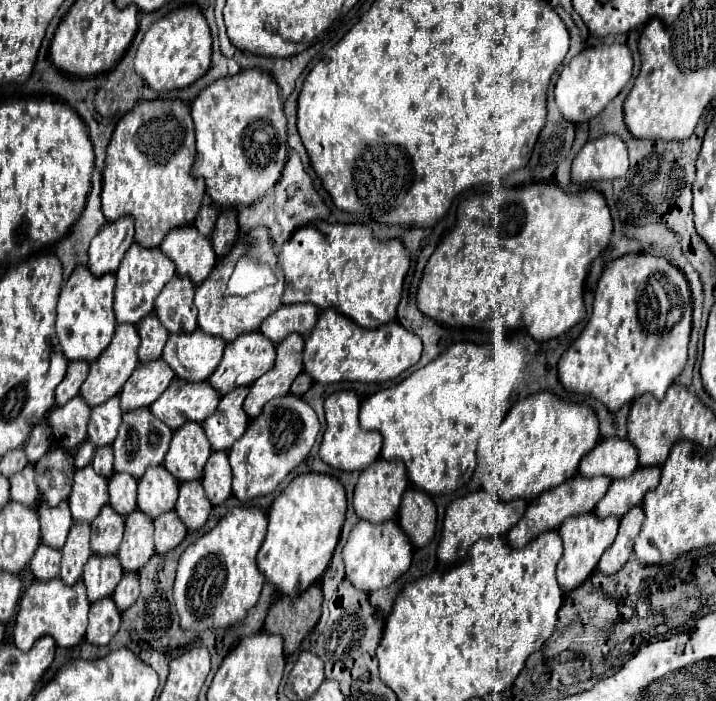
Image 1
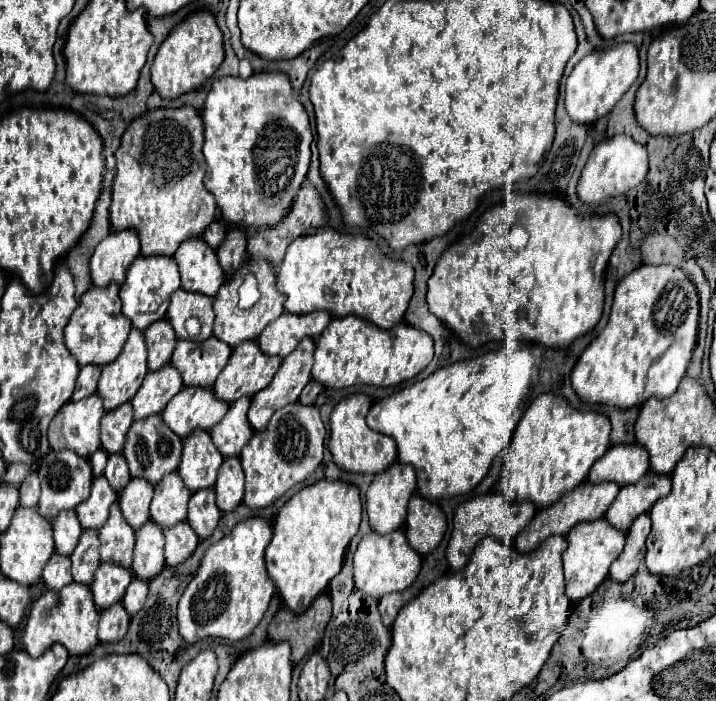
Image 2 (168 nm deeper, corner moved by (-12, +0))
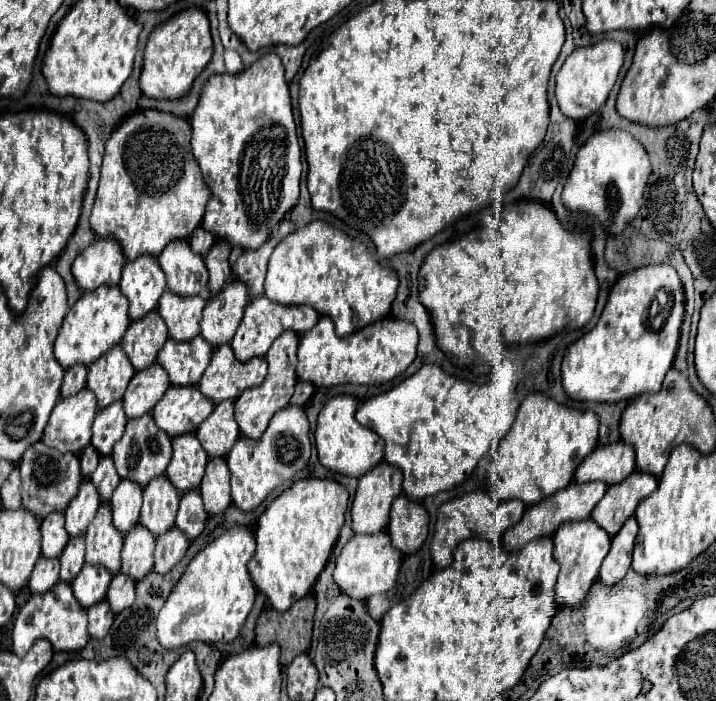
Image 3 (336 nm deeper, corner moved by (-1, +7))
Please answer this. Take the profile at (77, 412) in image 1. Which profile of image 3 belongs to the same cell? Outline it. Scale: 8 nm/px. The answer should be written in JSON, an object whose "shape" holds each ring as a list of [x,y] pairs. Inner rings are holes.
{"shape":[[[81,389],[77,395],[59,399],[43,433],[43,443],[57,451],[79,453],[91,443],[91,425],[97,415],[93,391]]]}

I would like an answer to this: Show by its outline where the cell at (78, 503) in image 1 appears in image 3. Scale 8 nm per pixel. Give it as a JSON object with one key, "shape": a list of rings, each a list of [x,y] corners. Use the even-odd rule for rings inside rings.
{"shape":[[[85,481],[65,511],[65,527],[67,527],[69,537],[85,533],[85,529],[91,523],[93,515],[97,513],[99,505],[101,505],[101,499],[99,499],[93,483]]]}

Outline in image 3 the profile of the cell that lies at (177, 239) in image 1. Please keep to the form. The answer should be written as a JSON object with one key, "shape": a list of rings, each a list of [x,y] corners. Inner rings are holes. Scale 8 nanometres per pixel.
{"shape":[[[177,239],[159,255],[159,265],[167,275],[167,289],[181,297],[203,295],[207,289],[207,267],[203,257],[193,253],[189,243]]]}

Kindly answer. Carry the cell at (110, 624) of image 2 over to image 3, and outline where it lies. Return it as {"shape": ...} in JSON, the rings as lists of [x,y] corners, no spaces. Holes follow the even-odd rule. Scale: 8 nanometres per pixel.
{"shape":[[[103,599],[87,609],[87,617],[89,617],[89,635],[93,639],[103,639],[111,627],[115,615],[113,615],[109,603]]]}

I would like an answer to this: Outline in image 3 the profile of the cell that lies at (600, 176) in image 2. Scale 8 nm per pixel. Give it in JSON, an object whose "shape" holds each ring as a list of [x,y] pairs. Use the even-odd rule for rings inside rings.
{"shape":[[[597,131],[577,151],[575,165],[565,181],[561,201],[573,213],[587,213],[595,217],[609,235],[619,235],[639,215],[651,163],[645,147],[627,131]]]}

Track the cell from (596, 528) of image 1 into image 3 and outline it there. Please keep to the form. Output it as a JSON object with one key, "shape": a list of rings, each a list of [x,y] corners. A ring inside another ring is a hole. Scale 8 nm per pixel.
{"shape":[[[585,519],[585,521],[577,521],[577,523],[563,523],[555,531],[553,543],[555,543],[553,557],[561,565],[561,571],[559,571],[559,577],[555,583],[555,601],[561,607],[579,607],[583,603],[589,587],[593,585],[593,581],[599,575],[599,567],[601,567],[605,555],[609,553],[611,537],[593,519]]]}

